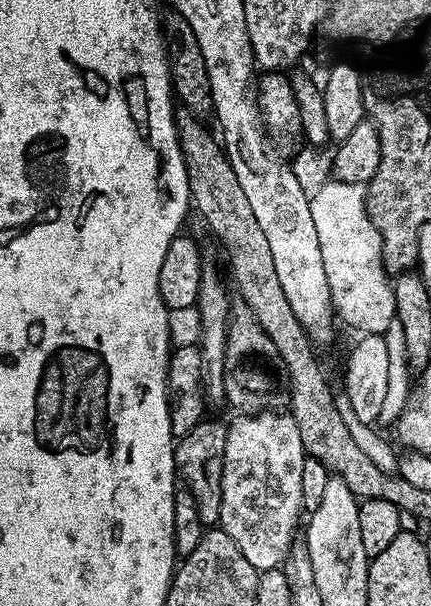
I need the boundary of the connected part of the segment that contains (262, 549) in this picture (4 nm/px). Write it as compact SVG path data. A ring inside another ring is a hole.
M259 411L257 413L242 413L234 418L238 419L229 420L226 429L228 441L224 445L222 496L220 497L220 527L221 530L228 533L228 537L232 537L232 541L236 541L236 545L240 545L240 553L244 553L244 557L248 557L248 561L252 561L252 565L259 573L271 571L273 567L282 567L285 564L286 556L290 554L296 543L296 540L294 540L294 530L298 527L298 518L303 518L304 515L302 510L302 494L300 493L300 473L304 469L304 461L308 456L306 450L302 448L300 429L296 425L293 415L279 413L277 411Z

